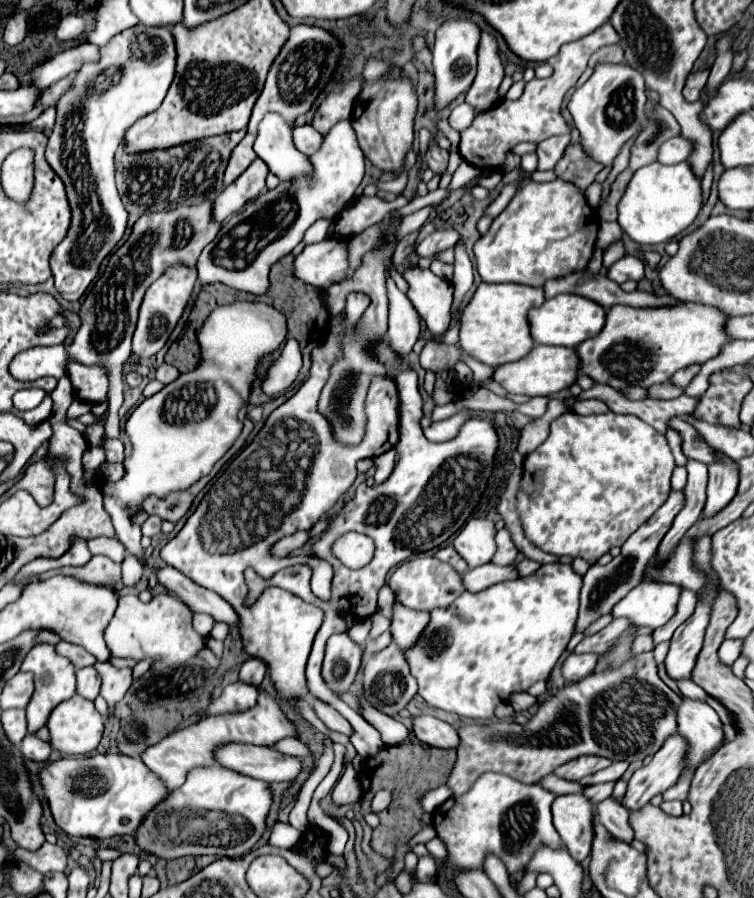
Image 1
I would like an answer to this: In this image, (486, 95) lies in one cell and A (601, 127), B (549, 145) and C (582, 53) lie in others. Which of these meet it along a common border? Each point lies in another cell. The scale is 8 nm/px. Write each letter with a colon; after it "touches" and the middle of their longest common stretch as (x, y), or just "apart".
A: apart
B: apart
C: touches (491, 107)

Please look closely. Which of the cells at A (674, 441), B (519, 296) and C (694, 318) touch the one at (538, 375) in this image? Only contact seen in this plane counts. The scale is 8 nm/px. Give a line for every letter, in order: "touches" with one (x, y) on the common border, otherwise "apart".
A: apart
B: touches (516, 360)
C: touches (579, 359)

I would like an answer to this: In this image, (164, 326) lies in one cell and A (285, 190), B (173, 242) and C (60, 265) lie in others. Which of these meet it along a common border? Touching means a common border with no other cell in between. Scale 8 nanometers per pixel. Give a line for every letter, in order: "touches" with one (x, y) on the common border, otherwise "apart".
A: touches (197, 272)
B: touches (155, 280)
C: apart

